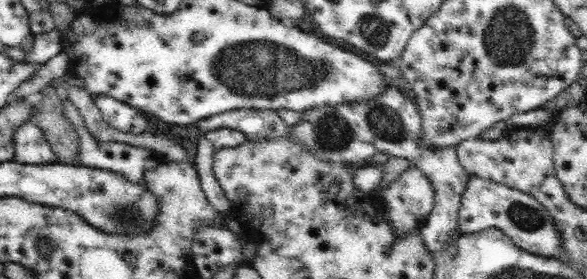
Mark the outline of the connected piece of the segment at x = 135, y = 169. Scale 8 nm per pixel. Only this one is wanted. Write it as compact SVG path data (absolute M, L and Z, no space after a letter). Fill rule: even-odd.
M65 89L58 91L63 111L69 118L69 121L76 127L77 133L80 135L79 153L77 153L77 163L87 167L95 167L101 169L110 169L119 175L122 175L131 181L131 183L146 183L144 179L144 171L146 169L156 168L159 164L165 162L165 157L161 153L157 153L154 149L145 149L144 147L132 146L121 142L99 142L91 136L91 132L85 127L80 111L75 107L67 97Z

